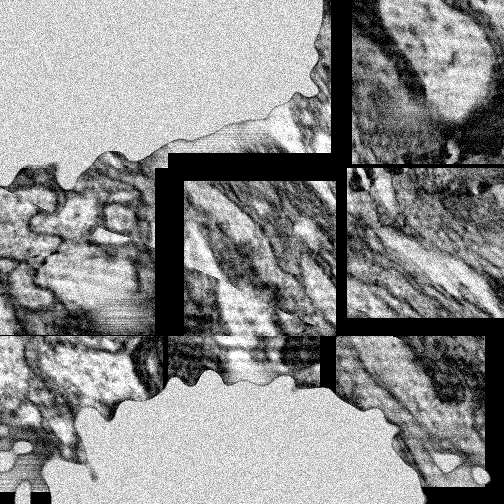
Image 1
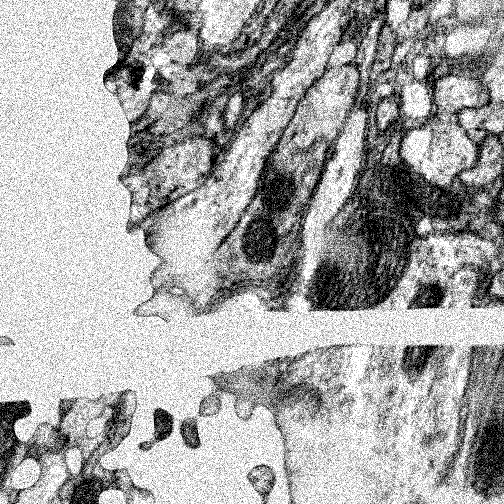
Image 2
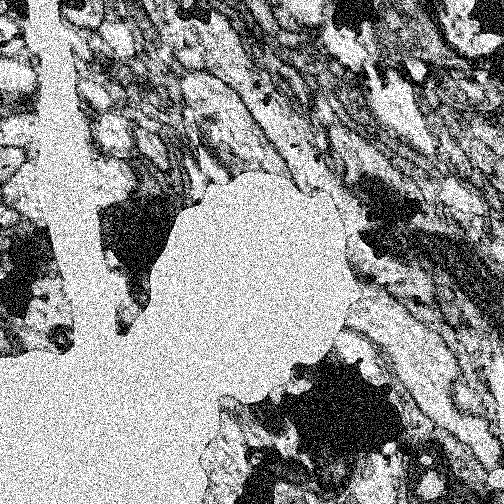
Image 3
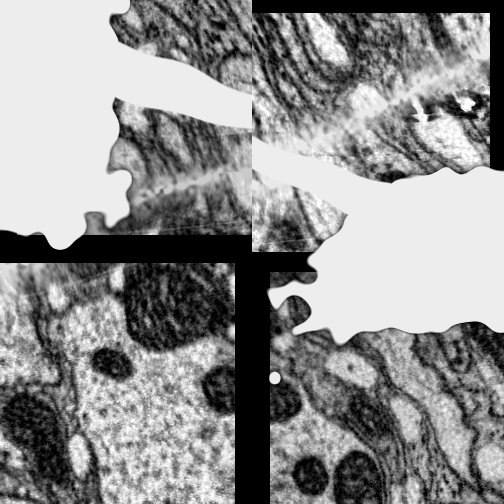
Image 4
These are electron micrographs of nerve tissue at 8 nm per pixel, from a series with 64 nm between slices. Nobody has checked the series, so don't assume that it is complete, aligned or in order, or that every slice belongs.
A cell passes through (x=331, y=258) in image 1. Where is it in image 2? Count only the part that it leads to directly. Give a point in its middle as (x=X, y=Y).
(x=234, y=109)

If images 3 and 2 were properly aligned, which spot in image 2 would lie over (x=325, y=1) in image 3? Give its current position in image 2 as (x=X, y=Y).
(x=196, y=13)

